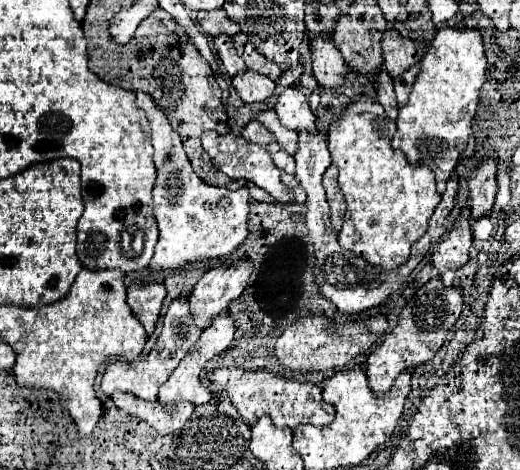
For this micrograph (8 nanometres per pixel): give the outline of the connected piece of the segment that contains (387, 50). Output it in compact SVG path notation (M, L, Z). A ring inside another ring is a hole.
M388 29L382 39L382 49L384 49L384 63L390 77L398 77L410 65L420 61L420 57L426 53L426 43L404 37L396 29Z

